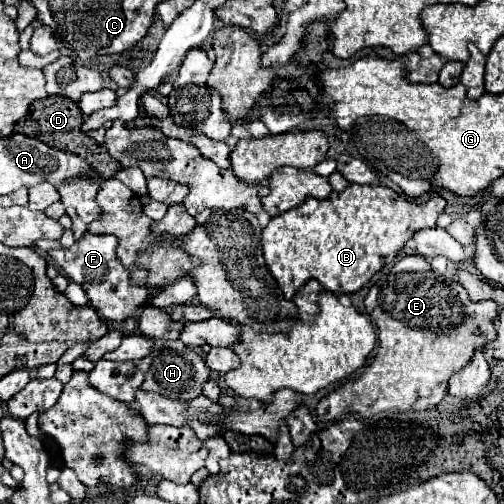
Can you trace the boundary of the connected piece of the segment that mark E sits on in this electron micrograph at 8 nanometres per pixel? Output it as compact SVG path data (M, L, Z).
M404 256L398 260L392 270L380 278L366 294L364 306L372 322L378 326L378 350L372 358L372 364L364 368L358 376L350 378L336 390L328 392L316 408L316 416L324 422L336 422L344 414L360 412L362 418L388 412L388 410L426 410L436 406L448 392L448 378L460 370L472 356L474 350L482 348L486 342L496 338L492 320L496 318L496 302L472 302L466 290L440 274L436 274L424 256Z

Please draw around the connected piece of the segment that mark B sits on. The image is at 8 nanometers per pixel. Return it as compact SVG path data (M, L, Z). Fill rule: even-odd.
M348 184L342 192L330 194L326 200L306 198L300 206L274 216L268 226L262 230L262 250L268 264L268 270L274 274L276 282L284 296L290 300L294 292L310 278L316 278L326 290L336 294L352 294L360 290L378 270L390 264L398 250L410 240L416 230L432 228L442 214L446 200L440 194L432 194L426 202L416 204L396 194L386 186L364 186Z

